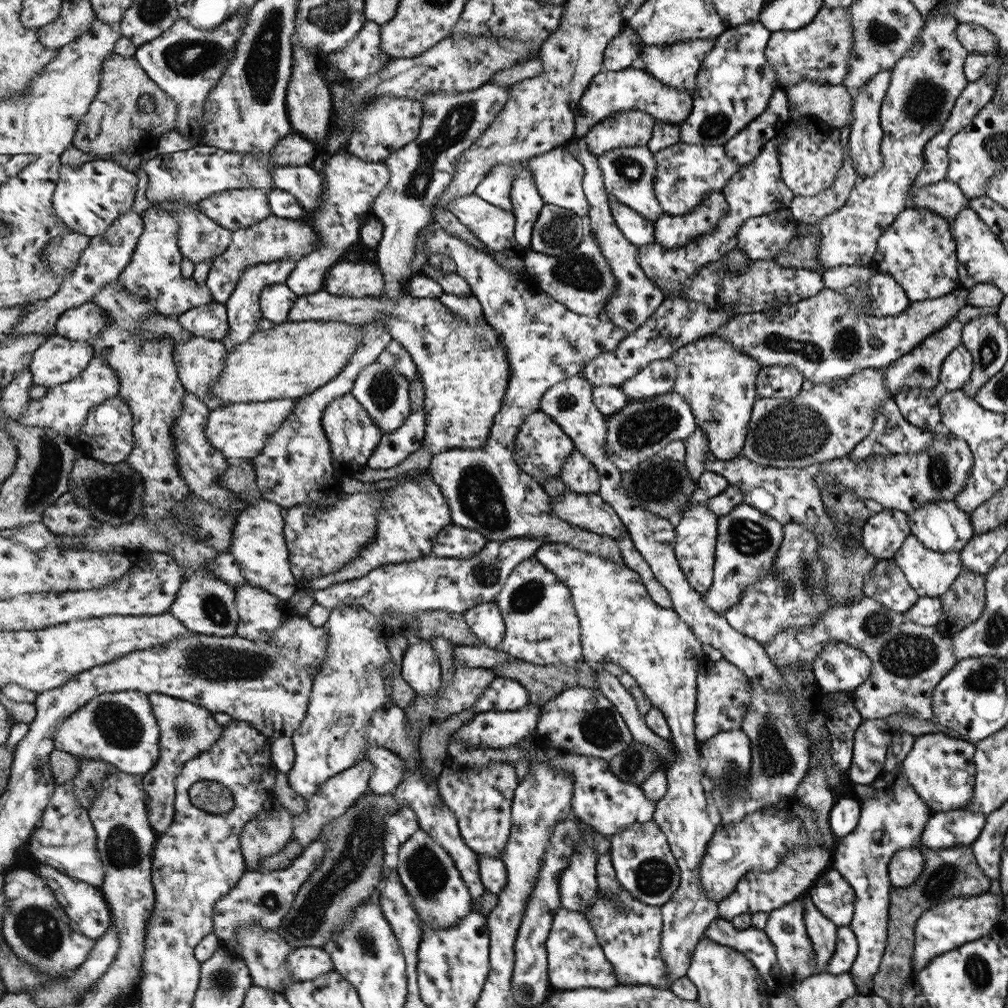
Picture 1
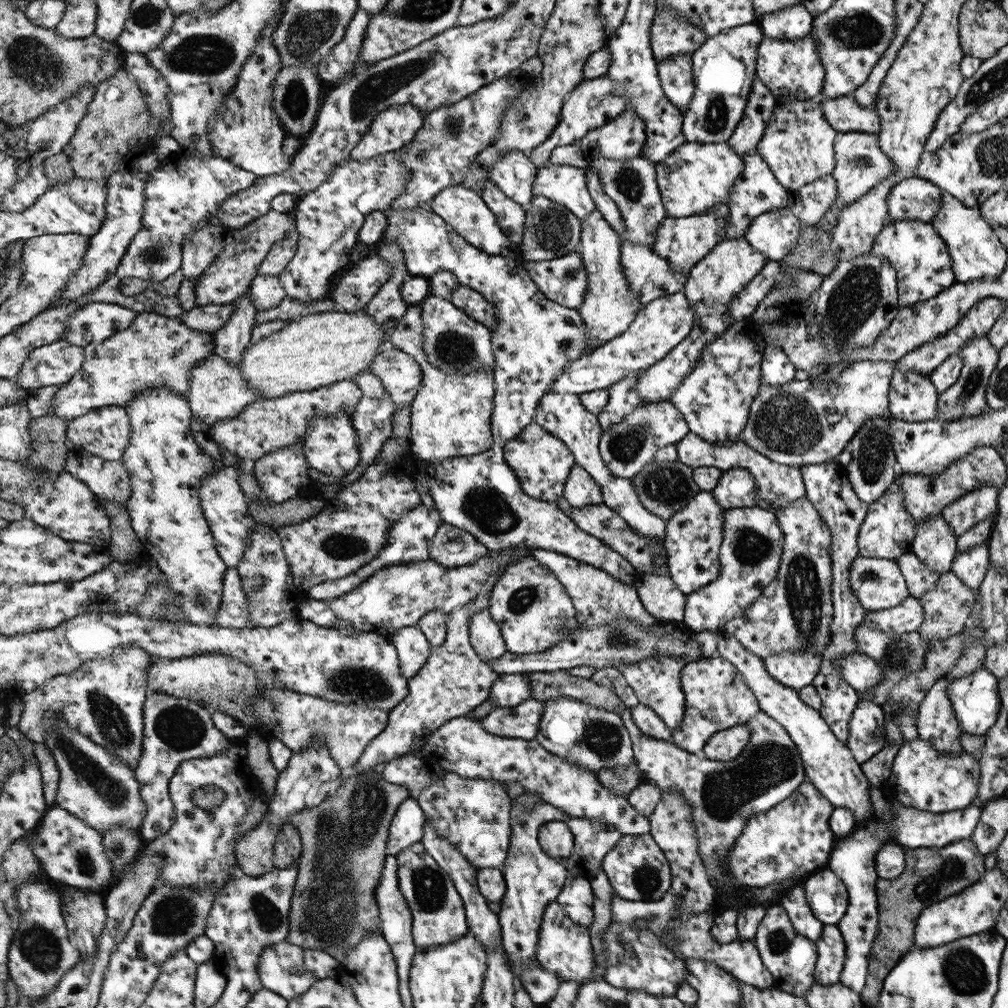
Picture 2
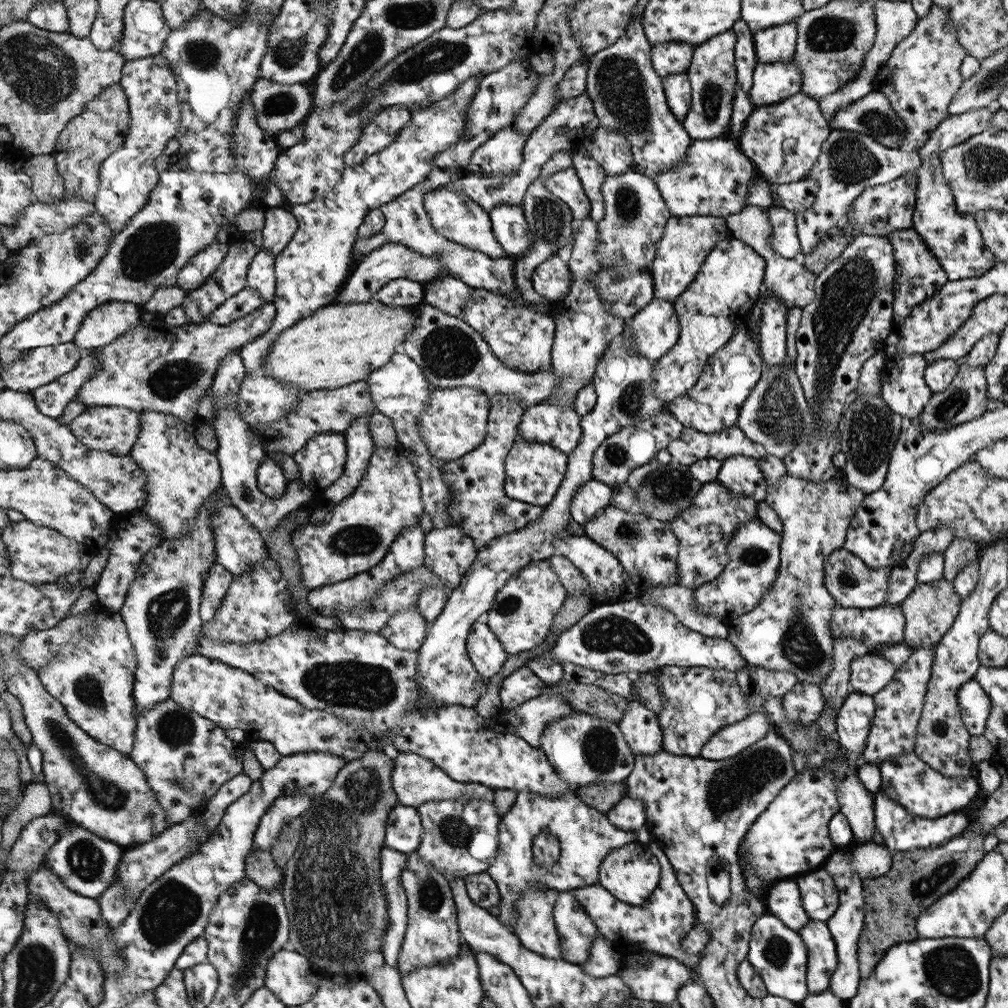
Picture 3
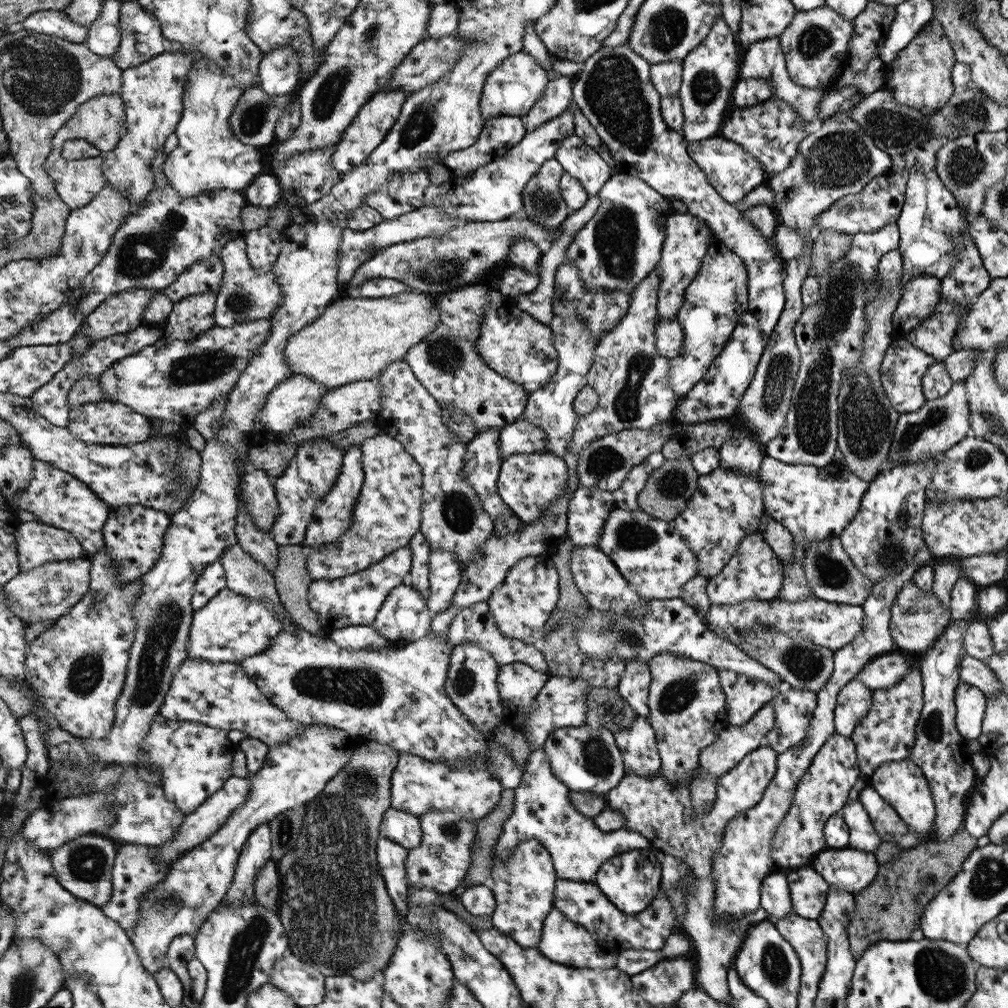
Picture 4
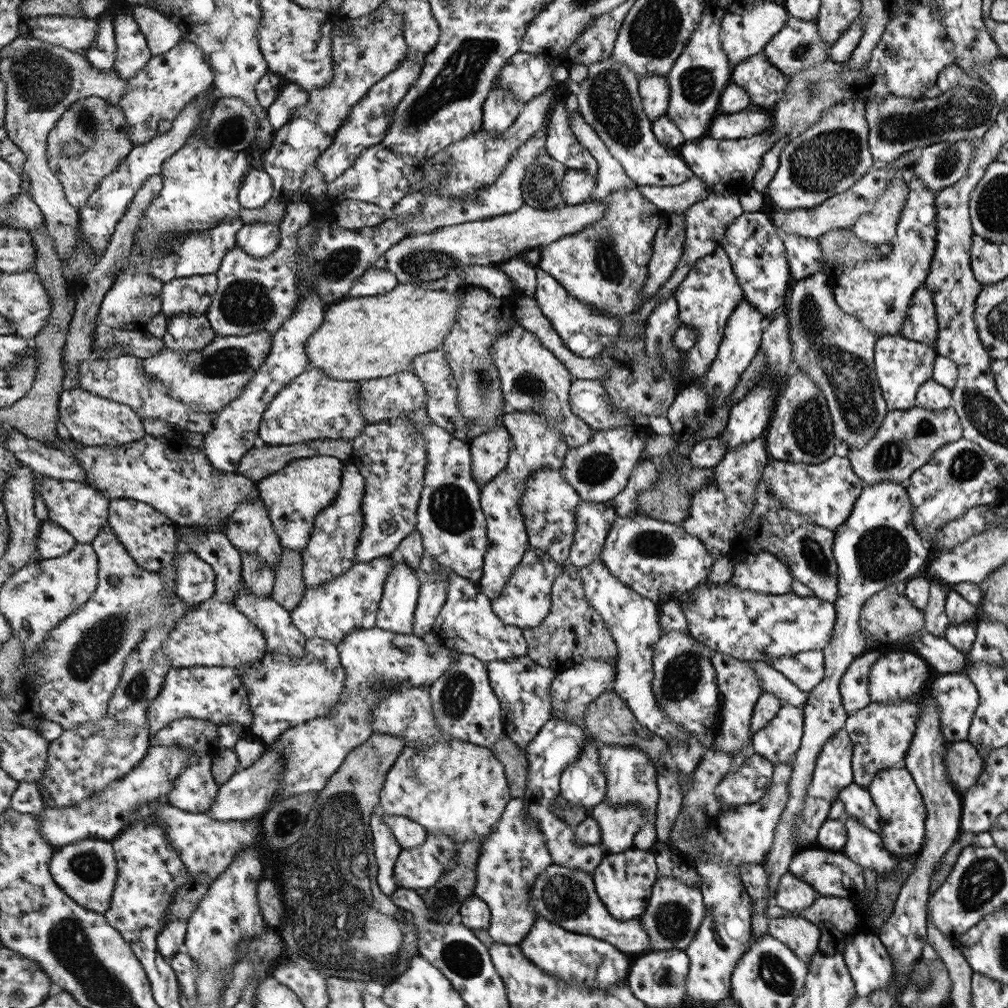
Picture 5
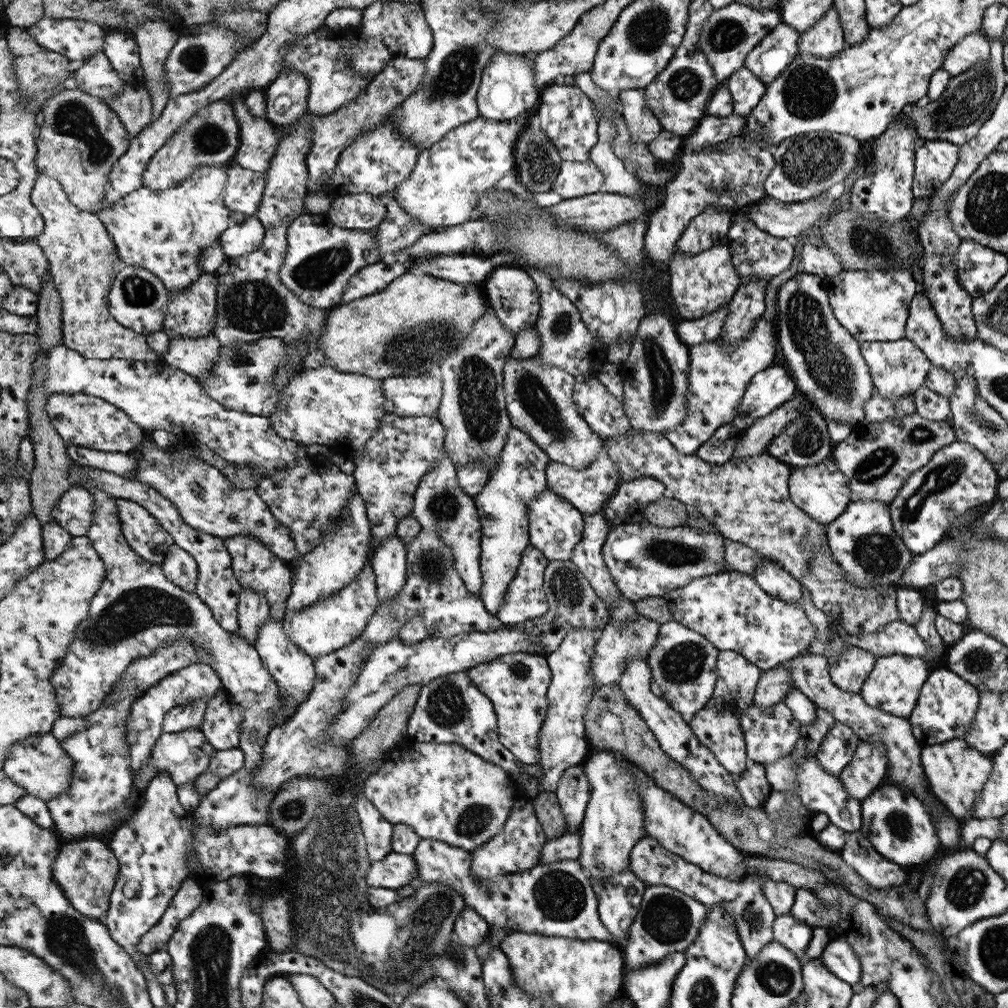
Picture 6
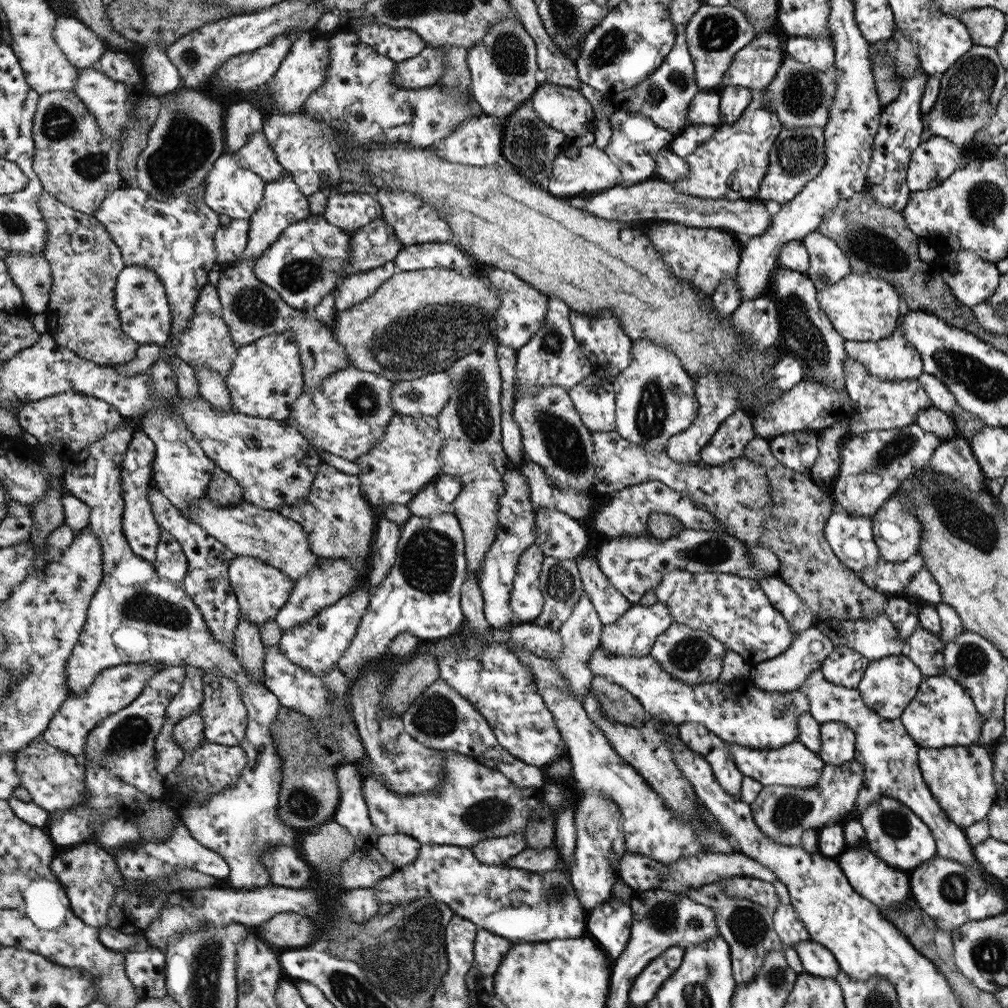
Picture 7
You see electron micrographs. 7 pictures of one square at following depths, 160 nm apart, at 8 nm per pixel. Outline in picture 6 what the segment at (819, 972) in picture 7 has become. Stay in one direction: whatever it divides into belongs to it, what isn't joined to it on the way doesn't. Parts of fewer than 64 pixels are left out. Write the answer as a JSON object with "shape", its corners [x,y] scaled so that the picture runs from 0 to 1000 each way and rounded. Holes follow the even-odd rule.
{"shape":[[[833,929],[817,939],[817,944],[813,950],[816,952],[817,958],[828,964],[829,968],[847,979],[852,976],[857,966],[857,958],[853,955],[853,947],[849,947],[849,940]]]}

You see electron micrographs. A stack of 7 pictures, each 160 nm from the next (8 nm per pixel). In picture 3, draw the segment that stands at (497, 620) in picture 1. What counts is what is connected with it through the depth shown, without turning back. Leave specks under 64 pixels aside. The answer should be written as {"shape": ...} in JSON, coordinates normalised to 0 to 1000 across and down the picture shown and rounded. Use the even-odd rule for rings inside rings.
{"shape":[[[482,610],[469,620],[463,633],[463,641],[467,656],[471,658],[483,681],[488,672],[498,667],[504,647],[491,626],[484,620]]]}

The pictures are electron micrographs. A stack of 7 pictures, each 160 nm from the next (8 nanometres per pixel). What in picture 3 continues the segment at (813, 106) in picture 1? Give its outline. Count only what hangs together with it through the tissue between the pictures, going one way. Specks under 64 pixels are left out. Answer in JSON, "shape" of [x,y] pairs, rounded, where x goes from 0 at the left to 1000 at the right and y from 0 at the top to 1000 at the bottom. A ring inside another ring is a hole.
{"shape":[[[866,89],[845,103],[835,105],[825,118],[827,128],[864,134],[883,148],[894,147],[900,125],[877,92]]]}

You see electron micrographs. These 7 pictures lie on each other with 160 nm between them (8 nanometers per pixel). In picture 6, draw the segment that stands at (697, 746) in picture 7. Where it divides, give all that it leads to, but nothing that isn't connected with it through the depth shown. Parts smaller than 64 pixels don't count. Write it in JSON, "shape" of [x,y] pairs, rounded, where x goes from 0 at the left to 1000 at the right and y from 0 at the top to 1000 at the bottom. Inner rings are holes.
{"shape":[[[719,645],[713,648],[712,666],[708,691],[701,697],[700,702],[687,711],[684,719],[694,738],[707,745],[710,754],[730,772],[740,766],[745,756],[736,723],[736,708],[748,696],[750,680],[755,672],[754,664],[737,649]]]}

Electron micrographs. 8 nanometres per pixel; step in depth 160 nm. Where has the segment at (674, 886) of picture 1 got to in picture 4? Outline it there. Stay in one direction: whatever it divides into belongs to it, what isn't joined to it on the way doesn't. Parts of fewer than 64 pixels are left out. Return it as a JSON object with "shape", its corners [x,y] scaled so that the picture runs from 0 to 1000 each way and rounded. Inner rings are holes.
{"shape":[[[644,840],[624,843],[607,850],[594,862],[588,875],[615,904],[621,908],[631,908],[638,906],[650,894],[657,878],[656,873],[657,856],[652,852],[650,842]]]}

